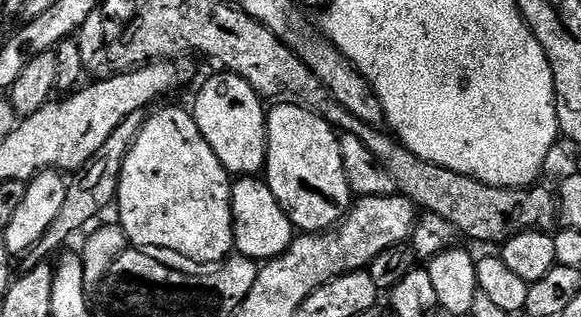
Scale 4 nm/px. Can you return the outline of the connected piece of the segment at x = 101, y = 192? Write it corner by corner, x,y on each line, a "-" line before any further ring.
145,111
131,113
131,117
127,117
123,121
123,125
119,125
119,129
115,129
115,133
111,133
111,137
107,137
107,145
103,145
103,149
99,149
99,153
95,153
89,166
72,176
71,182
68,184
67,201
63,201
63,209
59,209
59,217
55,217
55,221
51,221
51,229
47,229
45,236
24,256
25,271
31,271
40,263
46,262
51,257
48,255
56,256
62,250
61,245
67,242
80,227
87,226
108,203
110,206
116,200
117,186
125,155
141,131
142,125
145,124
146,118

